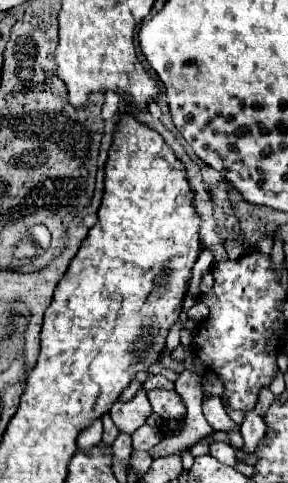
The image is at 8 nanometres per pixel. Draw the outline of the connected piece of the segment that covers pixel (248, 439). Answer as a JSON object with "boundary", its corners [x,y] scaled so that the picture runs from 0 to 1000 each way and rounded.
{"boundary":[[[875,845],[875,849],[854,849],[847,853],[847,874],[833,878],[833,894],[840,894],[840,903],[847,903],[847,923],[840,923],[840,932],[847,936],[882,936],[882,928],[889,928],[889,919],[896,919],[896,911],[924,899],[924,878],[917,878],[917,870],[903,865],[903,857]]]}

